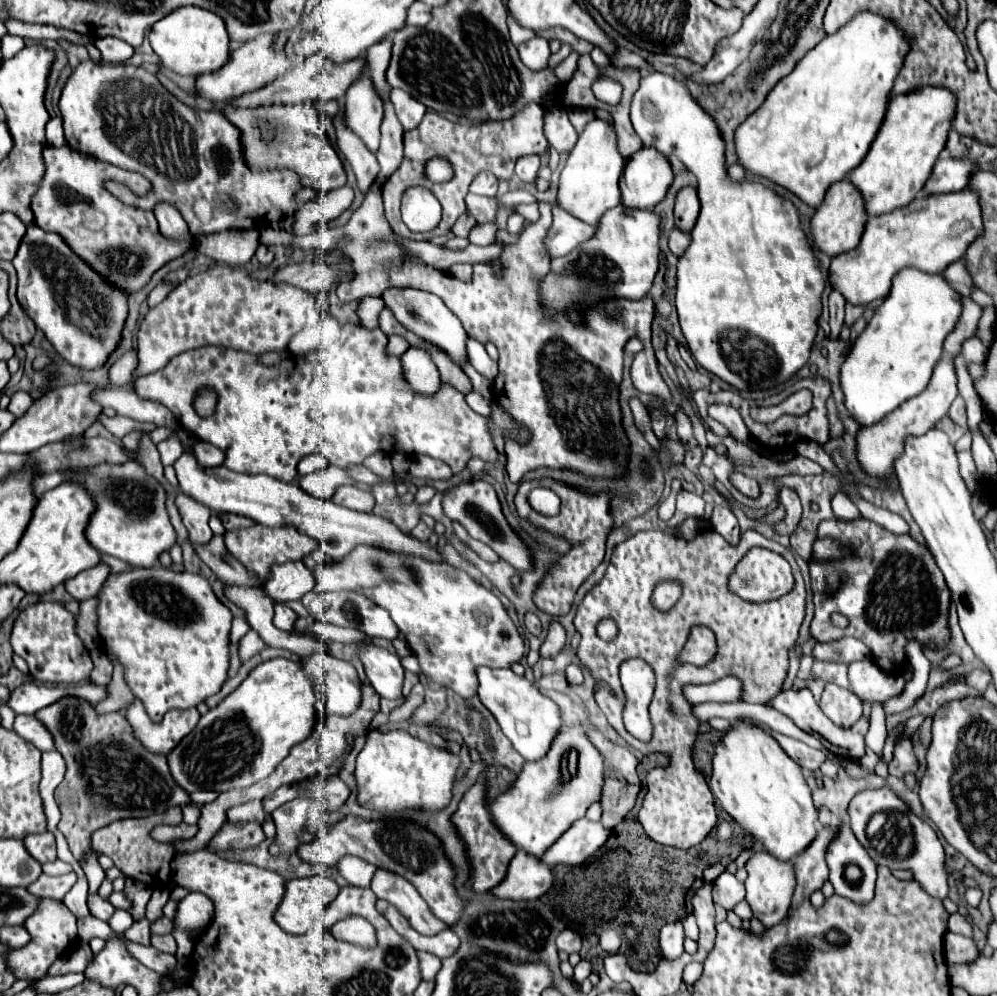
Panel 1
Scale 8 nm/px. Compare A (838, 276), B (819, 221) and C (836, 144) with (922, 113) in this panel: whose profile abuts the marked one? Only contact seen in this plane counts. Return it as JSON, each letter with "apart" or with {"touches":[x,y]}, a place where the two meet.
{"A":{"touches":[897,208]},"B":{"touches":[861,194]},"C":{"touches":[873,140]}}

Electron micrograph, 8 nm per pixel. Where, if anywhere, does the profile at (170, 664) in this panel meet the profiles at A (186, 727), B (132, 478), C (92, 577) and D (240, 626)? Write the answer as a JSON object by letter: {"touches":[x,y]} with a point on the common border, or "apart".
{"A":{"touches":[164,715]},"B":{"touches":[143,567]},"C":{"touches":[103,584]},"D":{"touches":[230,632]}}

